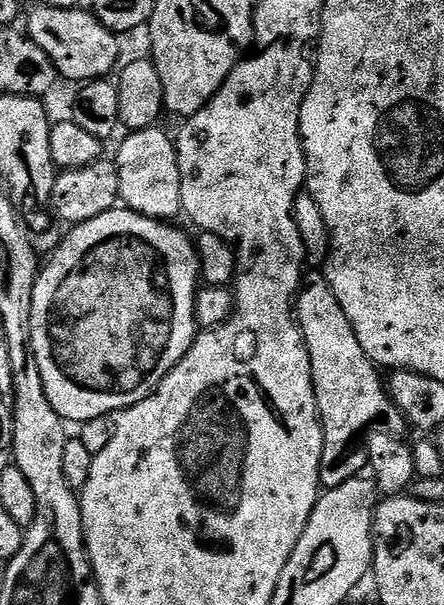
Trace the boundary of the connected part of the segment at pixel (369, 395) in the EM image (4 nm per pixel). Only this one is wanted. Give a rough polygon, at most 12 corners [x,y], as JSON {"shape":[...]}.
{"shape":[[325,278],[293,304],[323,425],[319,482],[356,479],[354,440],[405,421]]}

